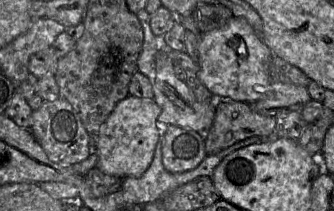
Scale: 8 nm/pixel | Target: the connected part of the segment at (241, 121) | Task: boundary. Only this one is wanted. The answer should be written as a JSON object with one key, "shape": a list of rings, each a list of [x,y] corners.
{"shape":[[[213,98],[215,116],[211,128],[204,134],[207,155],[216,154],[227,147],[253,136],[268,136],[275,129],[276,118],[256,112],[247,102]]]}

